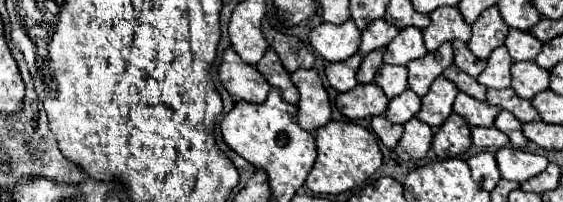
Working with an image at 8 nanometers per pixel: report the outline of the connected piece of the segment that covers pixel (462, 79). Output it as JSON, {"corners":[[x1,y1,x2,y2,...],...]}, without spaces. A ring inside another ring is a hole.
{"corners":[[450,65,448,69,444,69,442,75,444,75,446,79,450,79,460,91,472,95,472,97,478,99,478,101,486,101,486,87,480,85,480,83,478,83,474,77,470,77,468,73,460,71,456,65]]}

